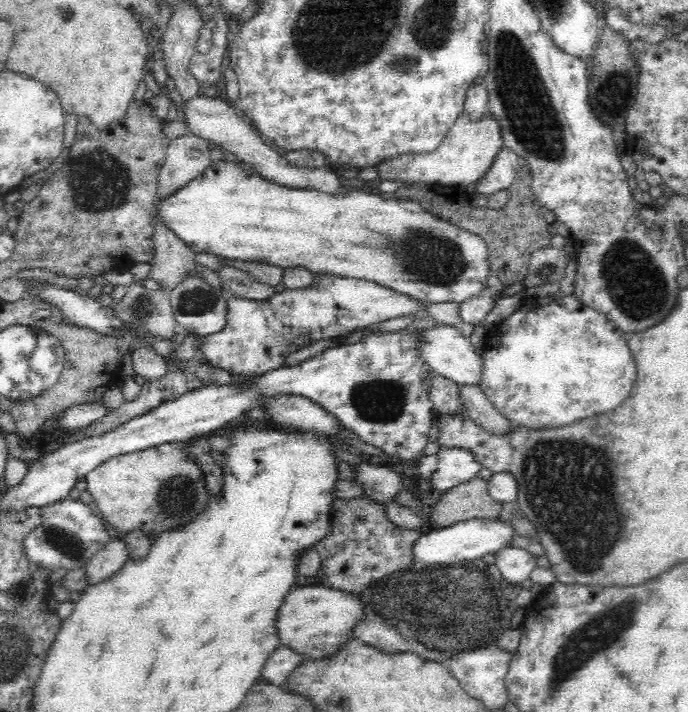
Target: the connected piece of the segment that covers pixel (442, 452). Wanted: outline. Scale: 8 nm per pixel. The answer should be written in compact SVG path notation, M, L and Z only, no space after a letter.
M452 446L452 448L440 447L438 450L438 470L430 478L432 488L438 491L447 491L455 486L470 482L472 478L478 476L482 470L482 463L476 459L476 453L464 447Z

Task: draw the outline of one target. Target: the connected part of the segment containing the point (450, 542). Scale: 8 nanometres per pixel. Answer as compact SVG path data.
M473 518L421 535L412 550L414 564L430 567L433 564L454 564L463 560L481 559L485 554L495 555L498 550L510 547L516 536L514 526L493 518Z

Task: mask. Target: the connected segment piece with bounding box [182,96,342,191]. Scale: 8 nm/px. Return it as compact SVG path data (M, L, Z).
M196 96L192 98L190 102L183 103L182 110L184 110L183 112L186 117L186 124L189 134L194 134L198 137L202 137L203 139L211 140L211 142L215 142L215 144L219 144L219 146L224 148L224 150L236 154L238 160L251 164L264 178L278 181L279 183L282 183L282 185L286 186L306 187L306 189L316 189L319 191L341 190L342 188L342 186L340 186L340 184L342 184L340 177L331 167L300 167L294 165L294 163L288 162L288 159L284 158L284 155L278 154L278 152L274 150L274 146L263 139L255 130L255 127L248 120L246 120L229 101L223 102L219 98Z

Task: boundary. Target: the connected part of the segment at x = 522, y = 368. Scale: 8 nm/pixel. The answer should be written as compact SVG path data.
M574 294L560 295L546 302L540 300L540 310L534 304L524 304L509 318L488 329L482 352L484 381L478 387L515 427L556 429L606 414L630 396L636 382L636 359L628 345L630 336L631 333L620 330L607 315L584 305Z

